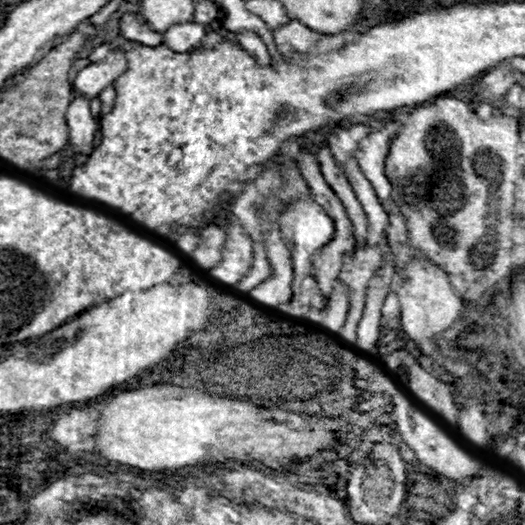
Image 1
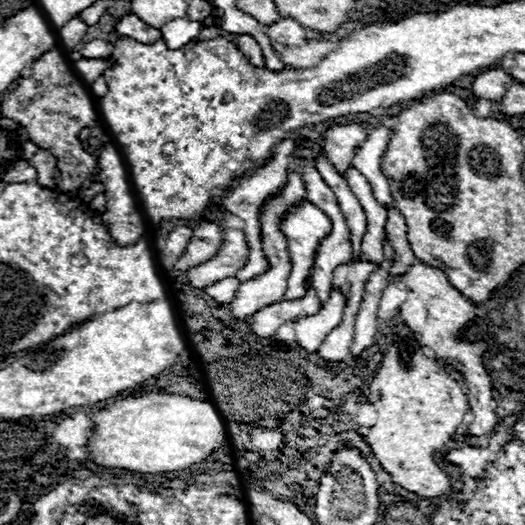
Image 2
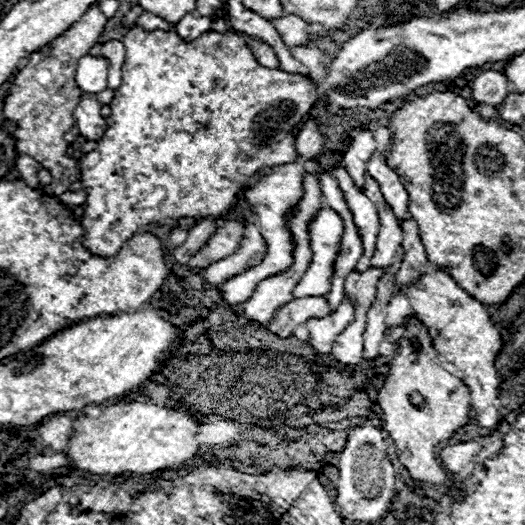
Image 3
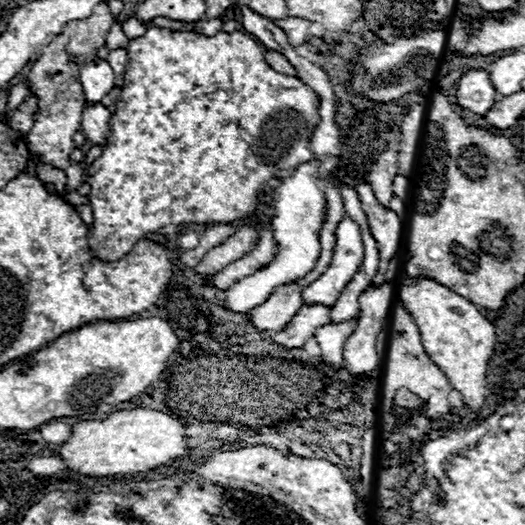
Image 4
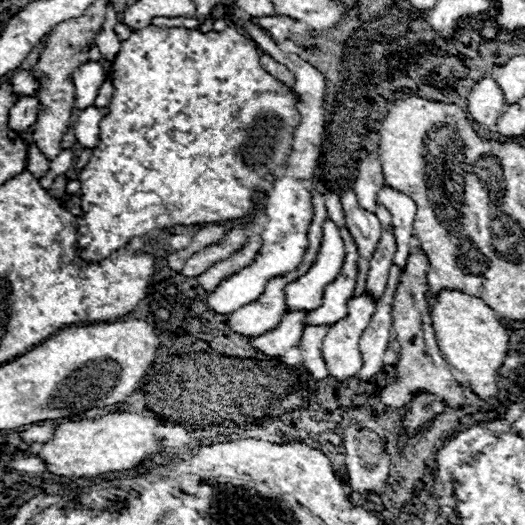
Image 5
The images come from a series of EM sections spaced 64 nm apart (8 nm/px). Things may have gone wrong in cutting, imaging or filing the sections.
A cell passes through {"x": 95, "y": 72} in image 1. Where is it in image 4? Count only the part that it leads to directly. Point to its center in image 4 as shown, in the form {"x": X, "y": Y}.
{"x": 96, "y": 78}

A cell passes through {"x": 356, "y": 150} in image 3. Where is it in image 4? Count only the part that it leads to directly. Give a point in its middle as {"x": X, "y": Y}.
{"x": 381, "y": 175}

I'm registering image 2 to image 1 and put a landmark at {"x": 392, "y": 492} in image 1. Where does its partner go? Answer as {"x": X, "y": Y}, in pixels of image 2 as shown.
{"x": 362, "y": 515}

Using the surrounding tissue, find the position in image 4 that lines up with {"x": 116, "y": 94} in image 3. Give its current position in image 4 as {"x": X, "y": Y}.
{"x": 124, "y": 95}

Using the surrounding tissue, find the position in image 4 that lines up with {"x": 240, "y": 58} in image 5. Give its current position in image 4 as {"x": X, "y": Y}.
{"x": 250, "y": 60}

